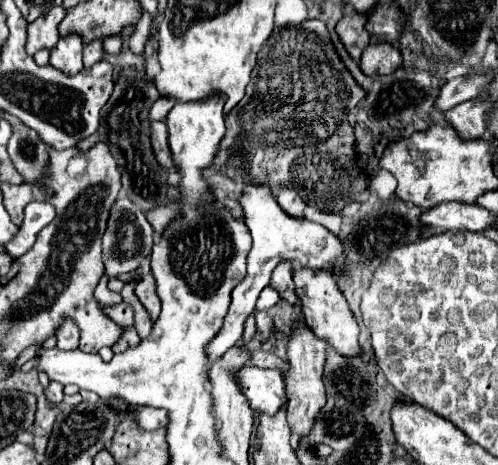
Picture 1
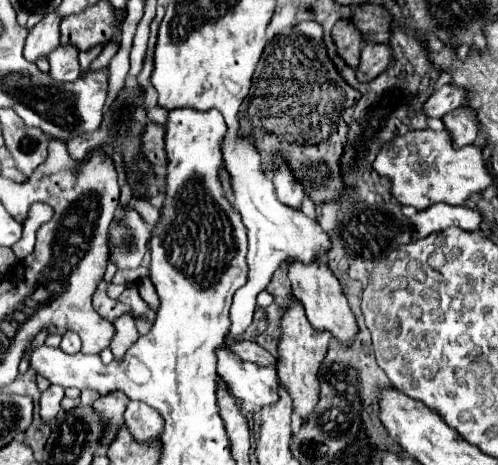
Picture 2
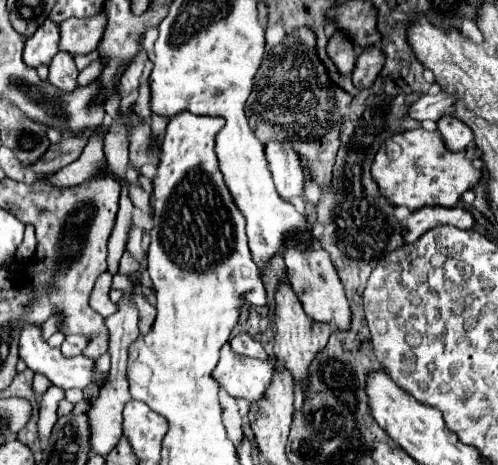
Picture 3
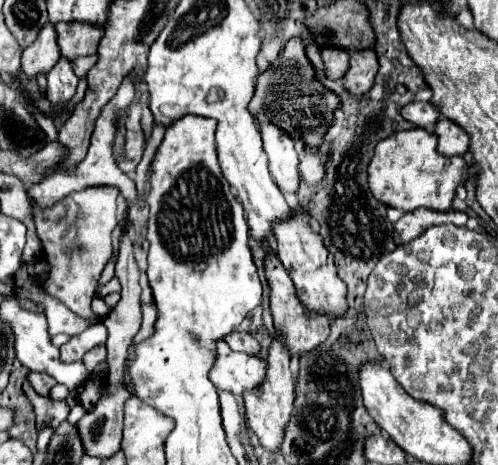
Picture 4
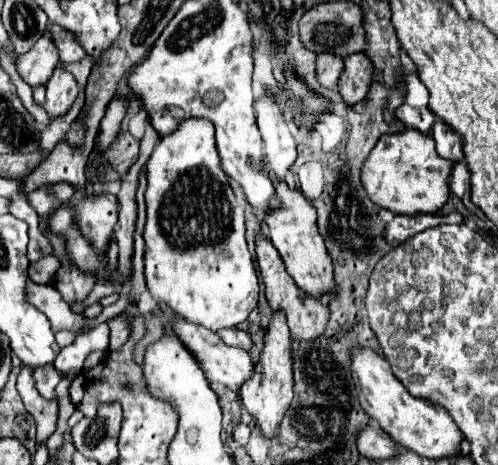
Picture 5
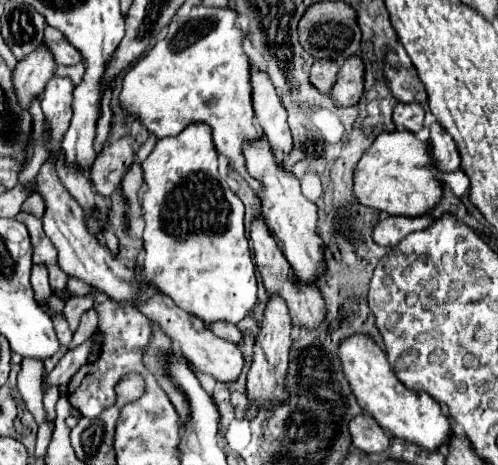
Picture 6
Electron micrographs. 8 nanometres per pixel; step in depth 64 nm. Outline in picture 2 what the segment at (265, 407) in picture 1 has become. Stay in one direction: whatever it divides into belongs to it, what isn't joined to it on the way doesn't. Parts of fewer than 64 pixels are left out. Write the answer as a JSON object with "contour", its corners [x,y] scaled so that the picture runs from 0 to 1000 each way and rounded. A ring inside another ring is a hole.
{"contour":[[[446,748],[438,757],[438,809],[454,822],[454,830],[462,834],[462,843],[494,877],[530,877],[530,873],[546,873],[546,869],[558,865],[562,817],[558,817],[554,791],[546,791],[546,787],[526,791],[526,787],[506,783],[506,778],[486,778],[470,757],[462,757],[458,748]]]}

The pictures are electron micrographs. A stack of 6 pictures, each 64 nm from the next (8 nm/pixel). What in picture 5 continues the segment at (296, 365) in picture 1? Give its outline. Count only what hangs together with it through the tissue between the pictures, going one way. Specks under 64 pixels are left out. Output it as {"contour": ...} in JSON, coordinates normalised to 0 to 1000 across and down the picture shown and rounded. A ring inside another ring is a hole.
{"contour":[[[522,508],[514,516],[514,546],[518,546],[522,585],[526,585],[526,598],[530,598],[530,611],[534,611],[534,645],[538,645],[538,654],[550,671],[570,671],[574,675],[574,692],[578,692],[586,731],[590,735],[627,735],[627,731],[643,727],[655,714],[655,697],[663,688],[659,658],[643,645],[627,645],[627,641],[610,637],[594,619],[586,594],[578,594],[578,585],[570,576],[570,563],[562,559],[562,546],[554,542],[554,533],[546,529],[546,520],[538,512]]]}

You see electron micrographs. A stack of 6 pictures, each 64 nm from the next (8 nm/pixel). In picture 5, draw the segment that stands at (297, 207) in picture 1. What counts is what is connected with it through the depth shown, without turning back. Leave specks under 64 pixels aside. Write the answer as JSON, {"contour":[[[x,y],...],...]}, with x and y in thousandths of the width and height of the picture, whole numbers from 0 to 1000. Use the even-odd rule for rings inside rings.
{"contour":[[[522,202],[514,215],[518,275],[530,301],[534,361],[554,387],[586,396],[586,353],[594,348],[594,305],[582,288],[570,245],[542,202]]]}

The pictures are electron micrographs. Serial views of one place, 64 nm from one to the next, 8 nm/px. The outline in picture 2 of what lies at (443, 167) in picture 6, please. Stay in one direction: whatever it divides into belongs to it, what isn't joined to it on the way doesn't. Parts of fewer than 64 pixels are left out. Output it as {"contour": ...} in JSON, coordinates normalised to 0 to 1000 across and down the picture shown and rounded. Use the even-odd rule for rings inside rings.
{"contour":[[[924,228],[908,241],[900,241],[888,254],[896,280],[904,280],[908,301],[916,310],[916,318],[948,310],[956,301],[956,288],[964,284],[964,267],[960,267],[960,249],[948,232],[940,228]]]}

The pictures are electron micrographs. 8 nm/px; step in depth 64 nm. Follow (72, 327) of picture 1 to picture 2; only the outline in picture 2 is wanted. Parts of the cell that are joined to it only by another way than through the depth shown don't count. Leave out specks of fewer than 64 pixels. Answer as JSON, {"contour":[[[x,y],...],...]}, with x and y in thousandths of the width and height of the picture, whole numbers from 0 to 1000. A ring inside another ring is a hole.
{"contour":[[[133,714],[124,723],[124,735],[120,735],[120,748],[137,761],[149,761],[161,753],[161,723],[153,714]]]}

